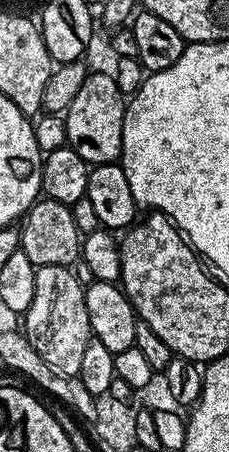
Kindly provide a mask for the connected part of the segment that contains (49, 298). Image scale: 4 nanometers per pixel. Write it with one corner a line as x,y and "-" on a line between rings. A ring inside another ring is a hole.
49,265
36,270
37,293
33,293
33,305
25,313
27,340
54,371
61,375
77,376
86,346
93,336
89,325
89,313
85,313
84,287
79,284
70,266

